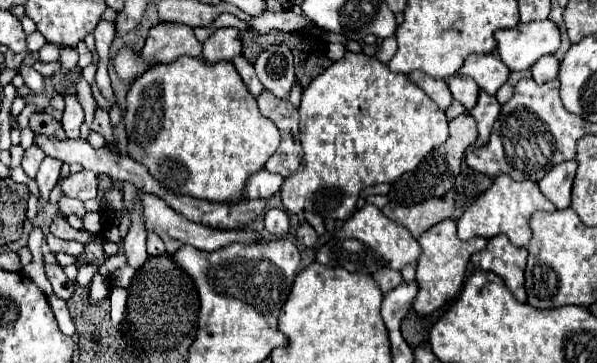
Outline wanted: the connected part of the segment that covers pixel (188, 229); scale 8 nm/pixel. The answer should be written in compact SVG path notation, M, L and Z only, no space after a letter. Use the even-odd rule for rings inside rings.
M119 183L123 187L123 193L125 193L125 215L121 219L121 225L119 225L119 231L121 231L121 237L127 235L127 229L129 229L129 215L127 215L127 207L131 205L131 199L135 199L135 195L139 195L143 199L143 215L145 215L145 223L147 223L147 231L155 231L163 241L165 241L165 247L169 253L175 253L179 251L181 247L185 245L193 245L201 251L217 251L221 247L227 247L231 243L257 243L261 241L263 237L253 231L253 229L239 229L239 231L221 231L221 229L213 229L213 227L207 227L207 225L201 225L201 223L193 223L189 219L183 219L177 211L173 211L171 207L167 207L167 203L163 203L163 199L159 197L153 197L153 195L147 195L143 191L139 191L137 187L131 187L131 183Z

